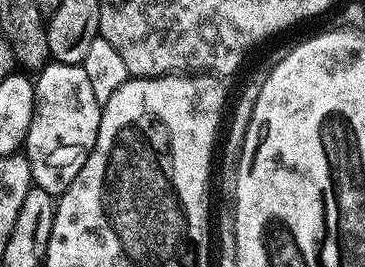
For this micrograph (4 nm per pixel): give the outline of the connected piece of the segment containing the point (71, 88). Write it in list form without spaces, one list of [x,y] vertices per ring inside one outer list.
[[[50,62],[37,73],[32,126],[24,145],[33,187],[57,198],[72,186],[72,178],[80,174],[80,166],[88,162],[88,154],[96,146],[101,117],[102,105],[96,102],[96,94],[92,94],[88,74],[84,74],[81,64]]]

